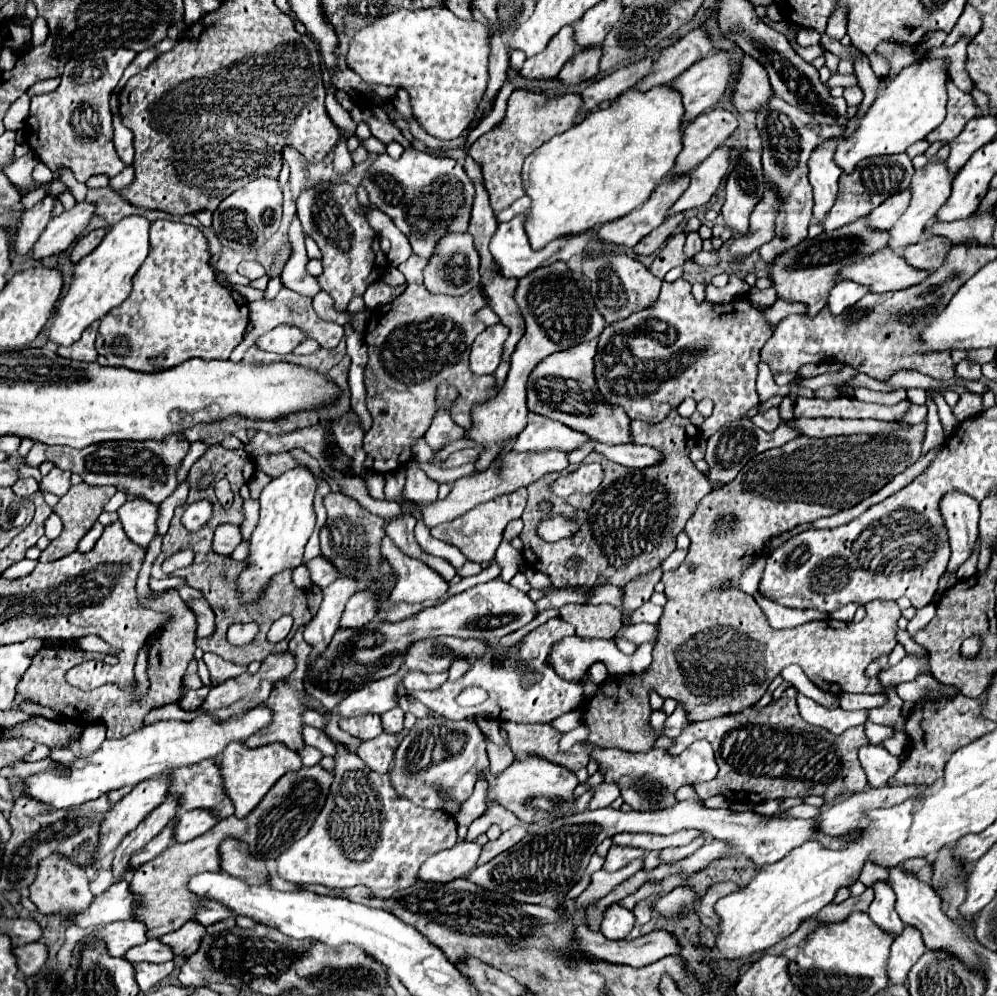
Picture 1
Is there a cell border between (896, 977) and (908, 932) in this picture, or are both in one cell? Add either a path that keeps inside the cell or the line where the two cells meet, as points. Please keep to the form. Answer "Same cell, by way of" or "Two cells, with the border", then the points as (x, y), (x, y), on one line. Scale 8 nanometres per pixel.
Same cell, by way of (901, 955)

